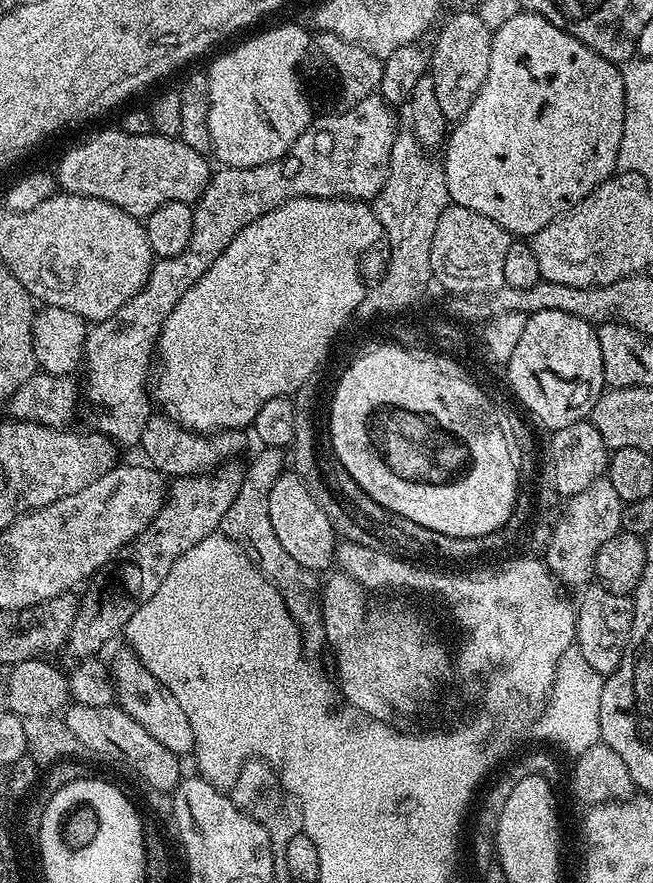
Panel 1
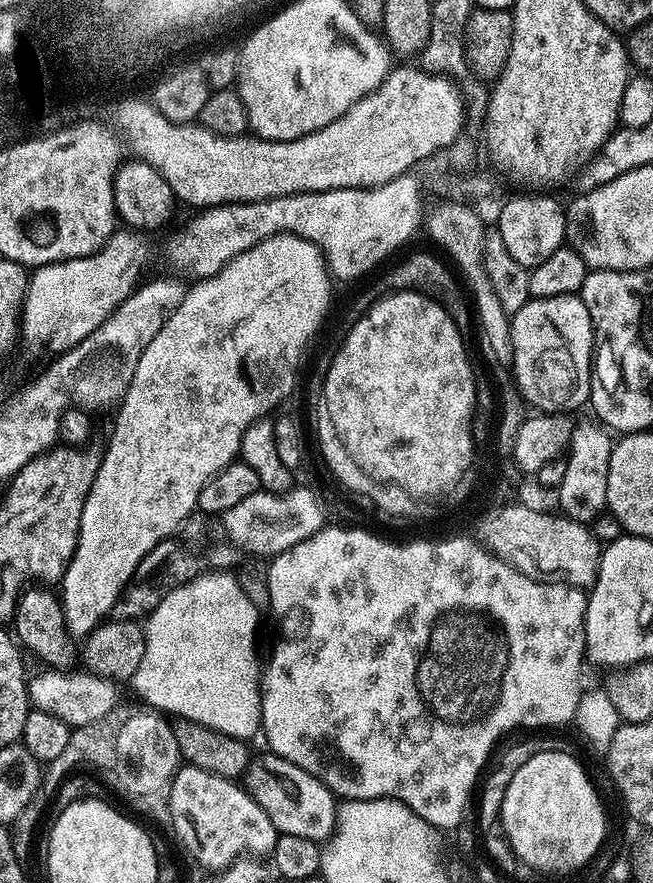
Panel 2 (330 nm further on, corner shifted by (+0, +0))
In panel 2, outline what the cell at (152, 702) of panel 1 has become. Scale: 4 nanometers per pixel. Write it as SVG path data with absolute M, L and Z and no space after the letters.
M265 754L265 756L256 756L248 761L247 771L242 776L242 784L248 795L266 810L270 822L276 827L279 835L298 834L298 838L310 838L317 842L327 841L332 835L336 824L336 810L338 807L337 797L332 795L332 791L326 787L314 774L306 774L294 762L286 762L286 758Z

